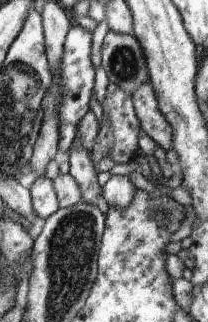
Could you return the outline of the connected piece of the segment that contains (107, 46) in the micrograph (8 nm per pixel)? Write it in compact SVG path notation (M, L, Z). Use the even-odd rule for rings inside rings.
M110 29L103 39L101 57L101 65L105 69L108 79L127 93L133 93L135 88L139 87L139 84L142 84L149 78L144 53L134 35L118 34L116 31Z

